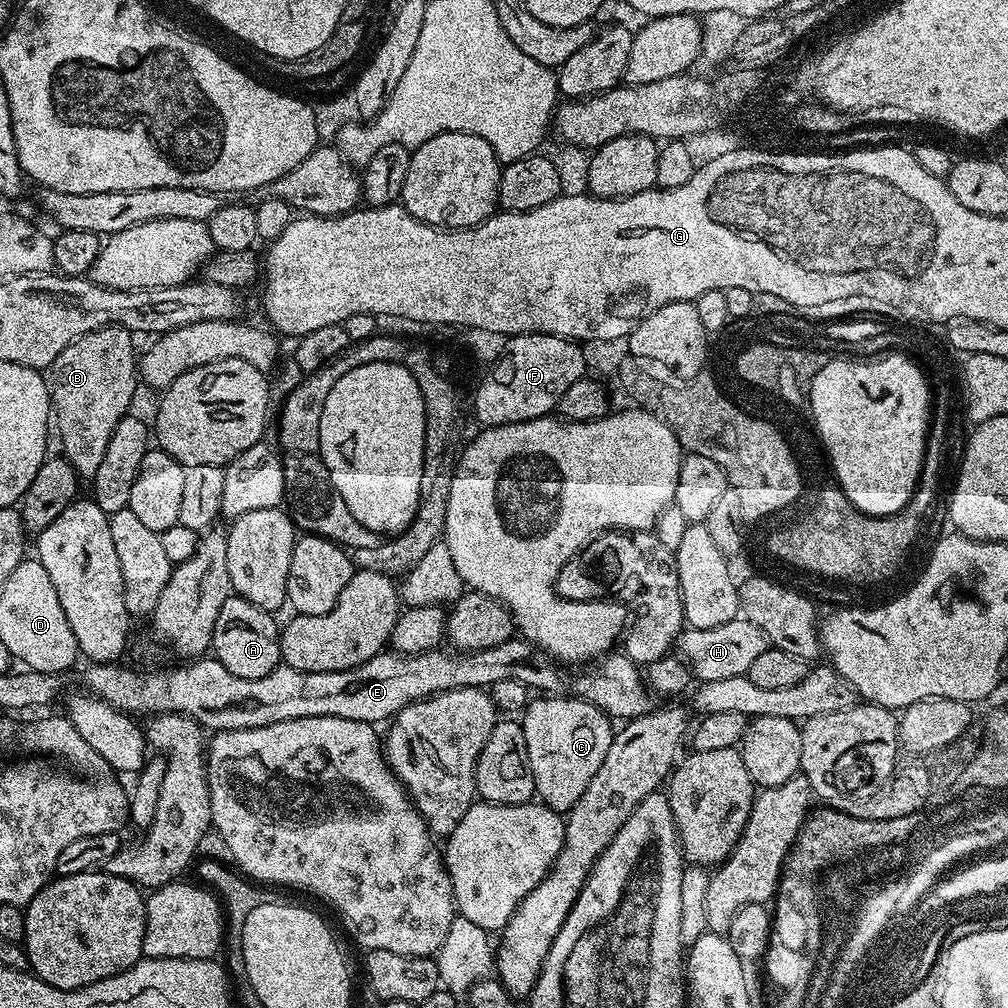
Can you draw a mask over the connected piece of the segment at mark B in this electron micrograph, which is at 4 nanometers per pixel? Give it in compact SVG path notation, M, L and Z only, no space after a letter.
M113 326L99 328L96 332L87 332L79 336L50 366L50 395L52 412L54 413L54 428L60 431L60 448L63 459L70 462L77 477L91 478L98 474L98 466L102 466L102 457L106 454L106 446L110 444L114 426L124 416L129 415L132 399L136 396L138 385L138 351L132 345L133 333L125 328Z

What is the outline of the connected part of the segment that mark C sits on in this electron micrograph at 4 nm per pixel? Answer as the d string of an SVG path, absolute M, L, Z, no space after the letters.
M544 694L536 699L522 713L536 796L539 803L566 814L586 794L590 778L598 774L606 750L610 750L614 724L601 708L568 694Z

